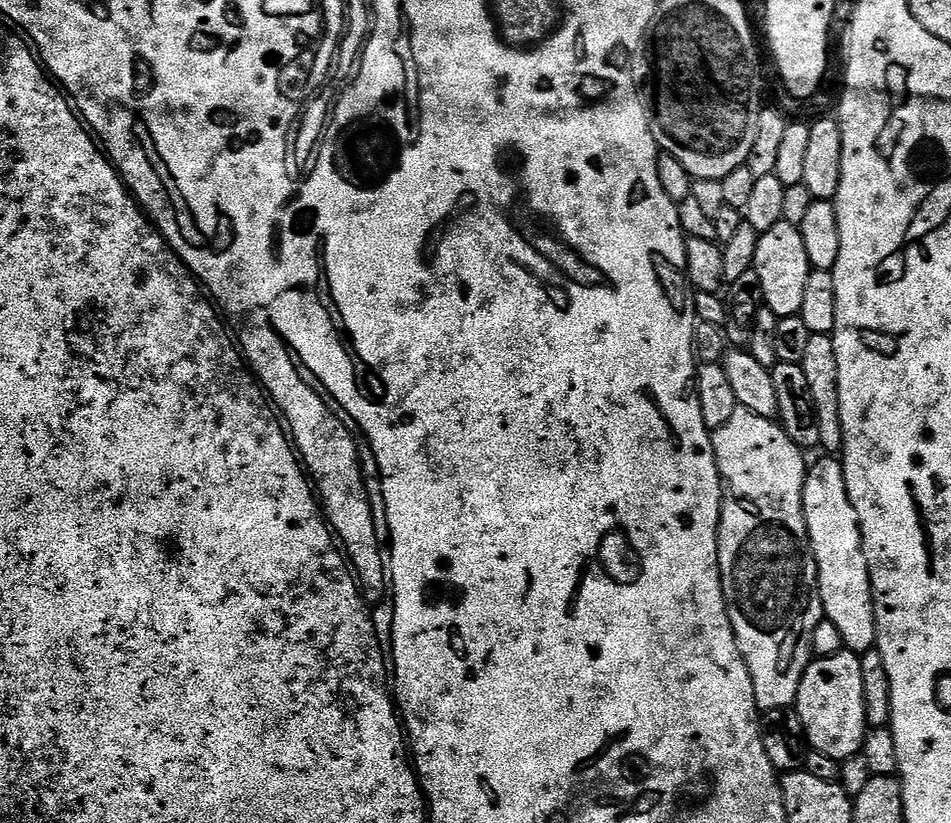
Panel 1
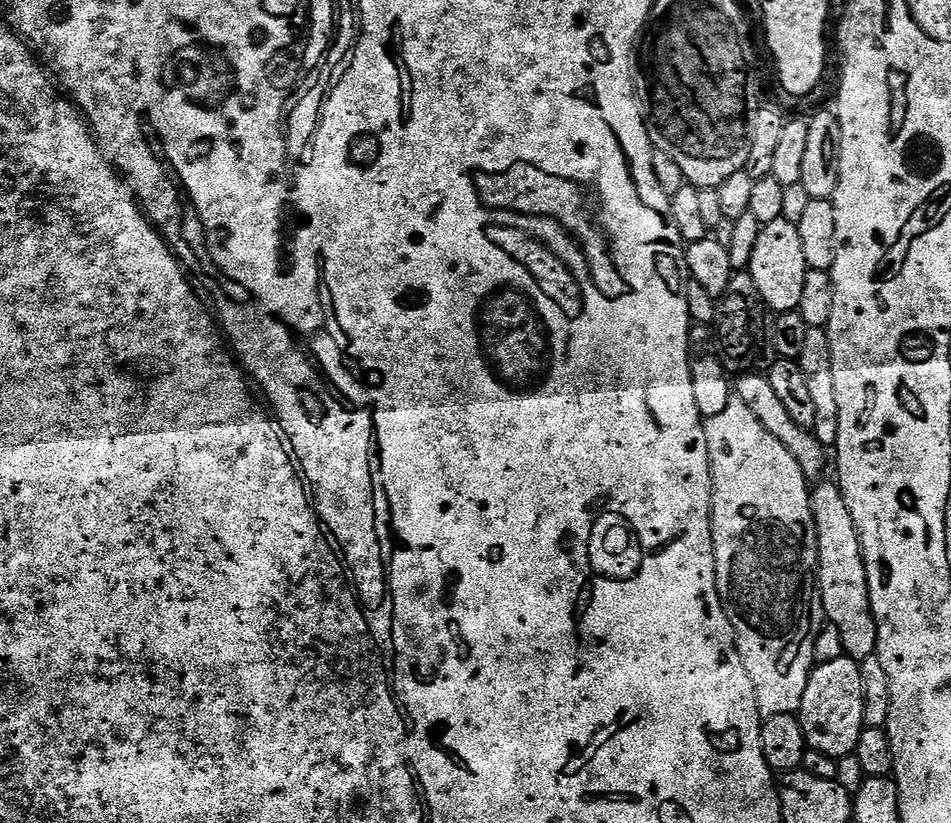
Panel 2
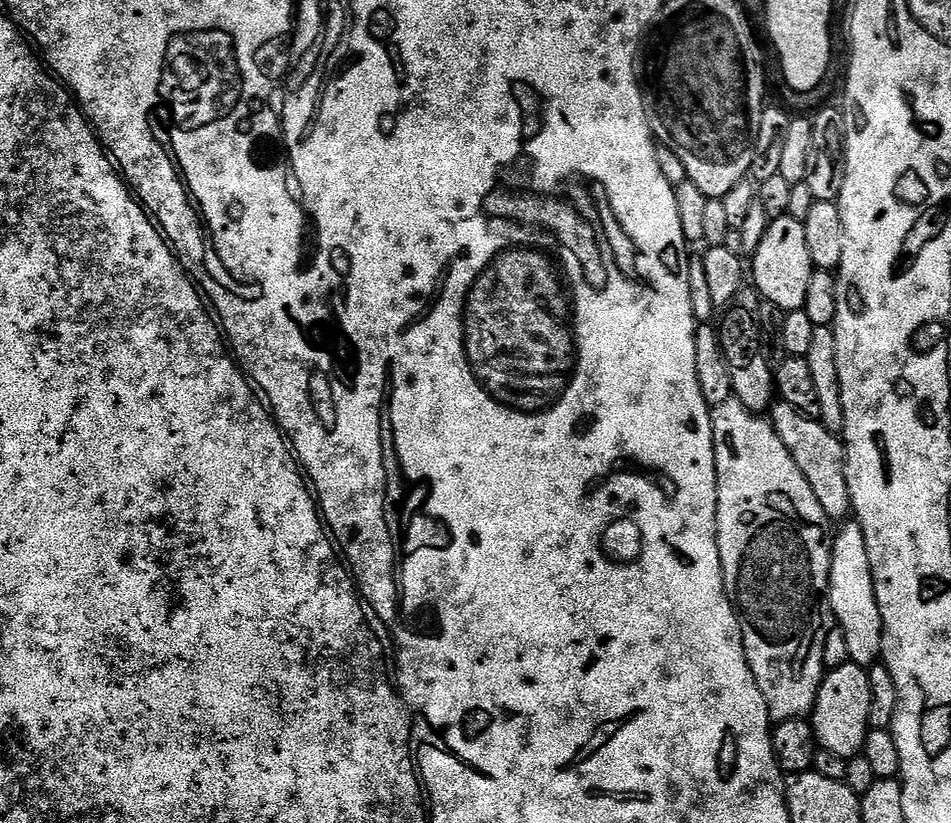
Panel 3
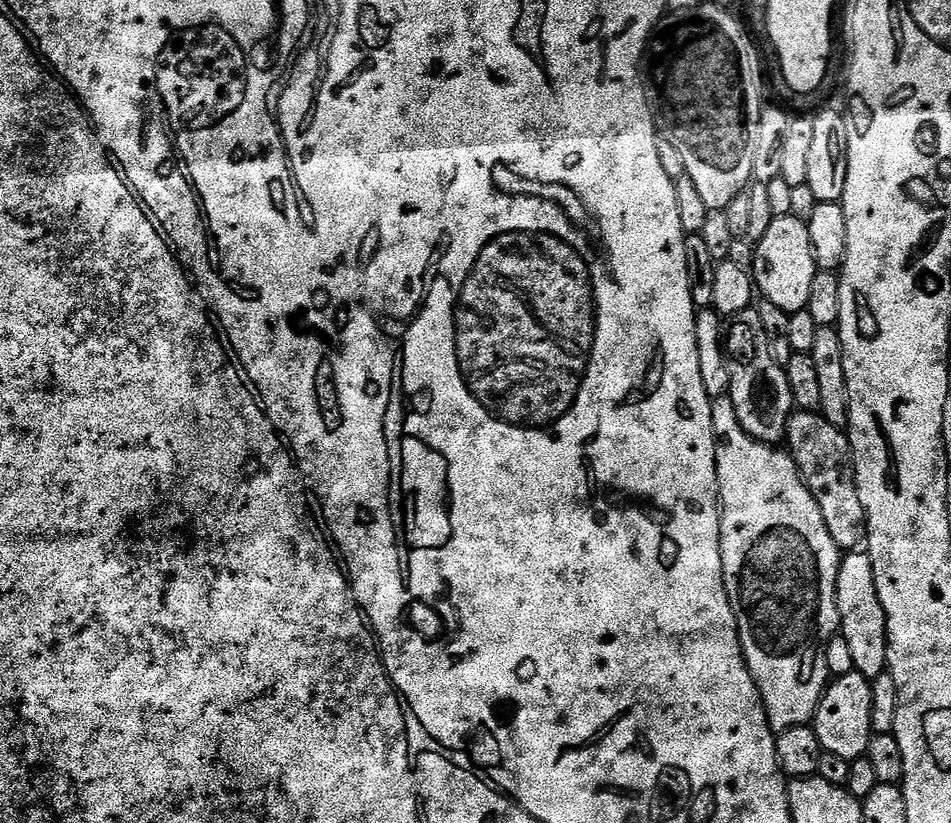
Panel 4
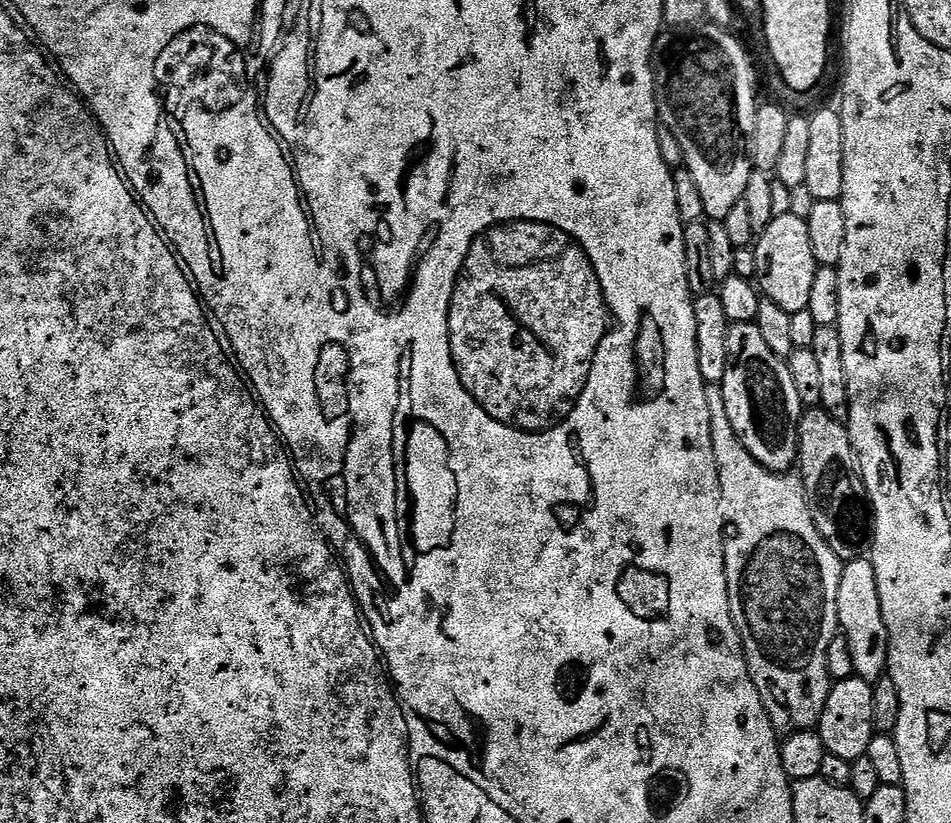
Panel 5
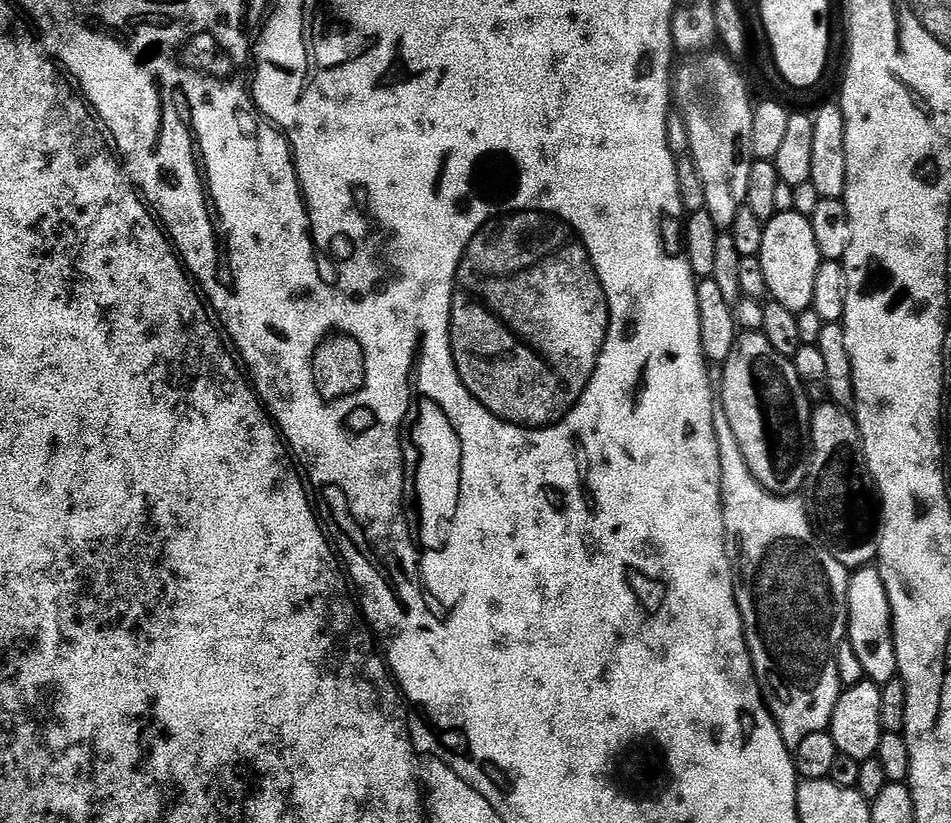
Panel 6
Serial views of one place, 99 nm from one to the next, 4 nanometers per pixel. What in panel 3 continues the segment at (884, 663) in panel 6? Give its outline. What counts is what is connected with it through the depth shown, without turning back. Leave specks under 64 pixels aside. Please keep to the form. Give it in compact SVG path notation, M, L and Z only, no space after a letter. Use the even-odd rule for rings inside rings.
M848 523L843 525L845 528L837 536L835 533L832 540L832 565L826 585L826 599L832 607L835 623L845 635L849 661L859 668L871 669L882 656L884 623L876 601L870 558L866 554L866 538L859 524Z

